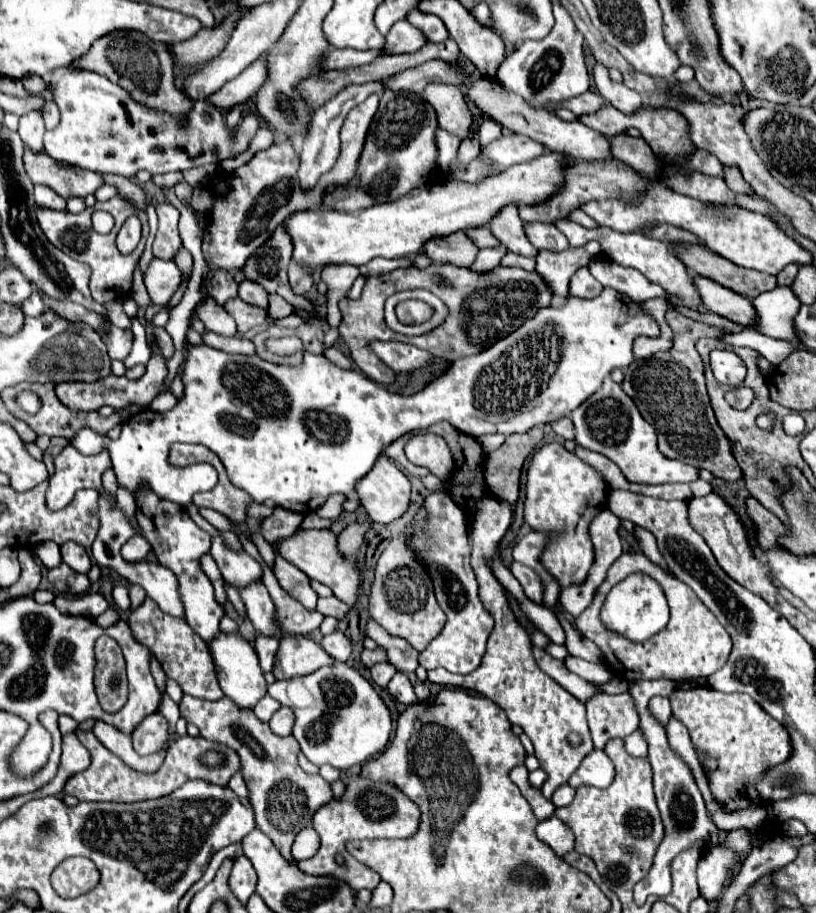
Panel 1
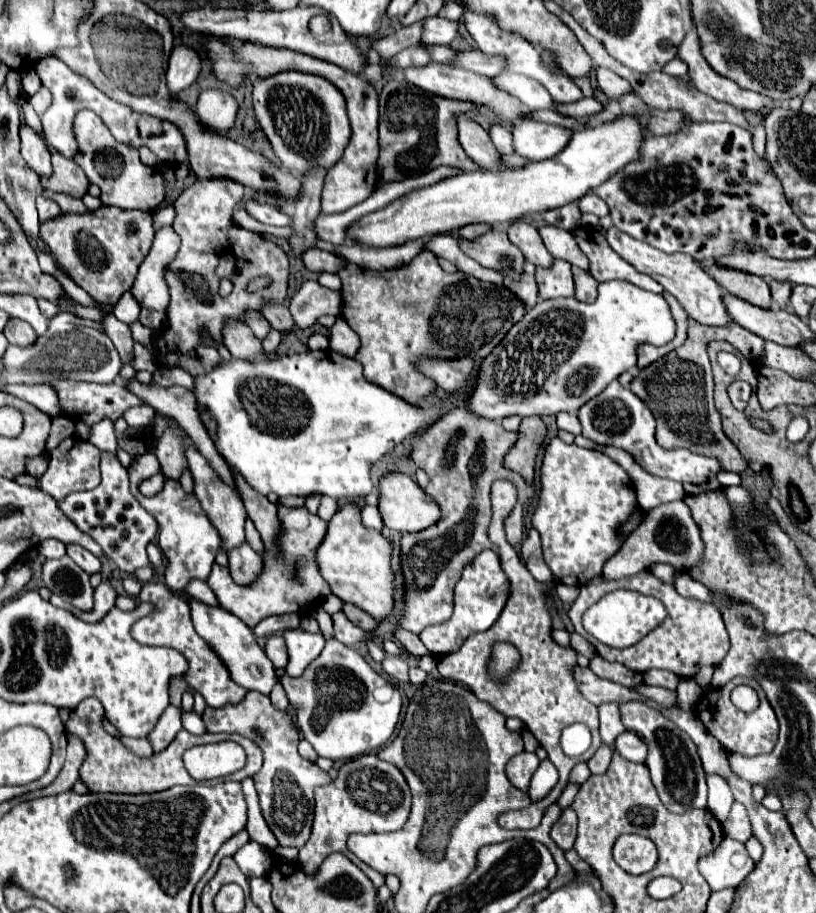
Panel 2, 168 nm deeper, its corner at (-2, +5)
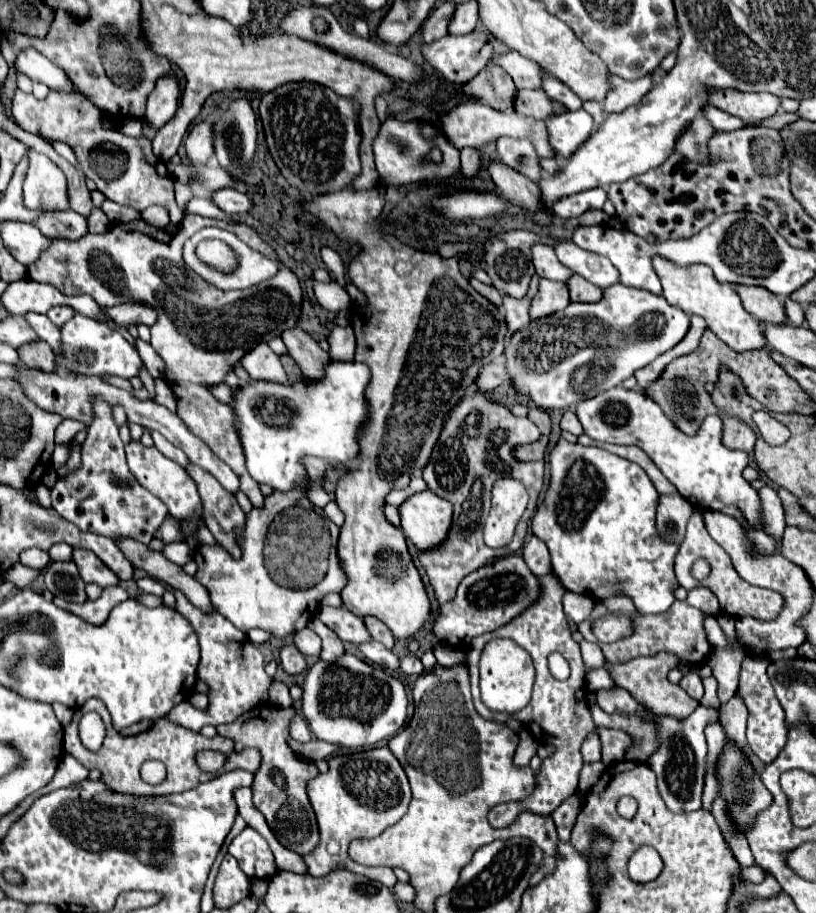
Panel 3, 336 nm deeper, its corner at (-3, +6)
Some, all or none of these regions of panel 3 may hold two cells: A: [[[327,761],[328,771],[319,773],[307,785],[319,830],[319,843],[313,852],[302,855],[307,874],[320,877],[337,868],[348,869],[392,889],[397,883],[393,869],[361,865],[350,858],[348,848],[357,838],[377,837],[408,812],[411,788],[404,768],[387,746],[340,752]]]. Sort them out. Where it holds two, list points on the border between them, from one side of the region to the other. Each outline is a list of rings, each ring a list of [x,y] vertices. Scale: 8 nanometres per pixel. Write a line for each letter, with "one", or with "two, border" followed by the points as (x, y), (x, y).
A: one

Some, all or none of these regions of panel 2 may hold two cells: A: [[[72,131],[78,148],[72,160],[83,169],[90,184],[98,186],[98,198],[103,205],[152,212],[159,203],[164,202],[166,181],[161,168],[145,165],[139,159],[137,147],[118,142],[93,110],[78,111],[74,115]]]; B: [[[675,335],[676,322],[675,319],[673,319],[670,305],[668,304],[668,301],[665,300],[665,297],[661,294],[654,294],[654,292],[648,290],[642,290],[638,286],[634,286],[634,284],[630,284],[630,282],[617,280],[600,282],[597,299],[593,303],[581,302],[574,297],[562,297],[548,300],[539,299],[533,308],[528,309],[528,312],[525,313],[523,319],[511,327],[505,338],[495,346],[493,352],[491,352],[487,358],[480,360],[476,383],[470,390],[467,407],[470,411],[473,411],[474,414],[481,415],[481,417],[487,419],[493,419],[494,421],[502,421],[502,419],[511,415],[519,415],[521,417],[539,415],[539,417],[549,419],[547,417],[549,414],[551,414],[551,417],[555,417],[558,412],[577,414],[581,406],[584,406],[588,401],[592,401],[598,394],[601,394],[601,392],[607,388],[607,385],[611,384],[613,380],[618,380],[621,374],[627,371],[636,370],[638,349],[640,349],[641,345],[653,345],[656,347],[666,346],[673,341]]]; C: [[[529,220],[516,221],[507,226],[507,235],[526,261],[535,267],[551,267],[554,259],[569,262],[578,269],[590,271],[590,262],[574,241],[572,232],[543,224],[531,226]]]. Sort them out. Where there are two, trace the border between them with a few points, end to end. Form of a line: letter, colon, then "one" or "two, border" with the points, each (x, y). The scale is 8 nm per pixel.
A: one
B: one
C: two, border (538, 226), (537, 230), (542, 243), (554, 258)

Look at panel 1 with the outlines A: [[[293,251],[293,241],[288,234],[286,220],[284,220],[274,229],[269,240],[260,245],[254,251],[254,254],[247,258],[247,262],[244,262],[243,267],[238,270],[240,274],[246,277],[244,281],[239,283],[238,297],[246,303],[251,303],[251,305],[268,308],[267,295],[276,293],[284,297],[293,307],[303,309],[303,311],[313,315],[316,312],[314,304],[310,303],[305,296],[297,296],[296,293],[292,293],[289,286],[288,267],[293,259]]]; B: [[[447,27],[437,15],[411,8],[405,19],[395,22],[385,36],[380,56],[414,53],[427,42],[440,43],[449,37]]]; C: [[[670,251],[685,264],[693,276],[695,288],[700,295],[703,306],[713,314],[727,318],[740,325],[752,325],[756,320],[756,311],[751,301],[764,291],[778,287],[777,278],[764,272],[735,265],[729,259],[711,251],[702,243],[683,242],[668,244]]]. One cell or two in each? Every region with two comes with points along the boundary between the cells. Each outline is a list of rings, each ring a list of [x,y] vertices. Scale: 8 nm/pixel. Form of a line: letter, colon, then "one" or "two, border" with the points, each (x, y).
A: two, border (246, 278), (256, 282), (268, 293)
B: two, border (404, 19), (410, 22), (428, 41)
C: two, border (693, 275), (696, 273), (716, 280), (751, 300)

